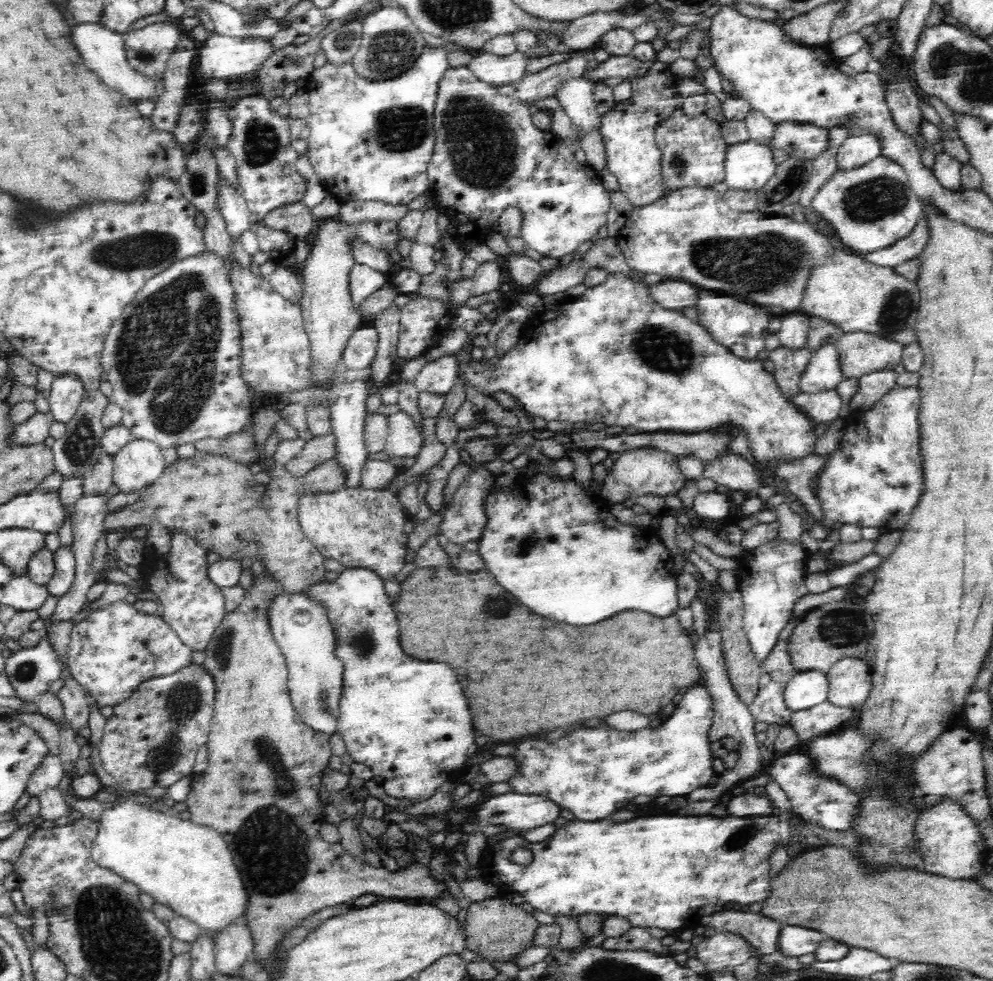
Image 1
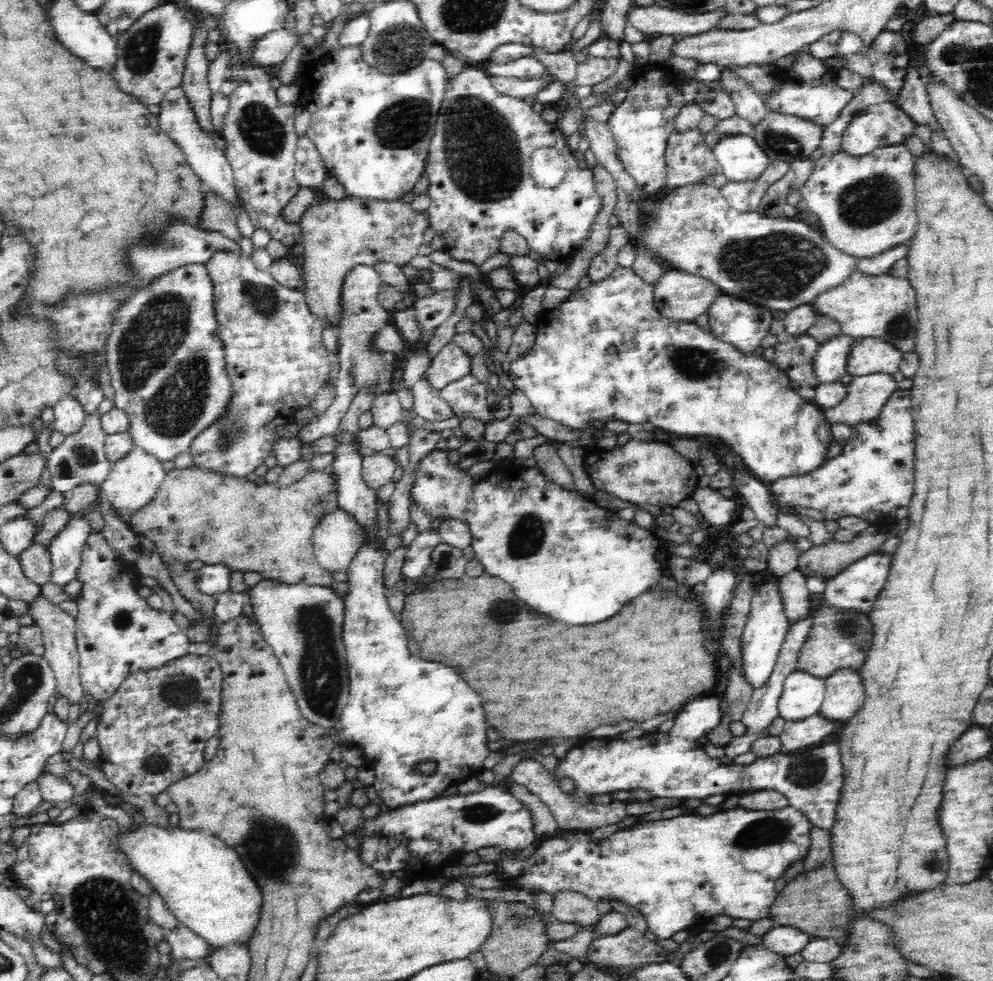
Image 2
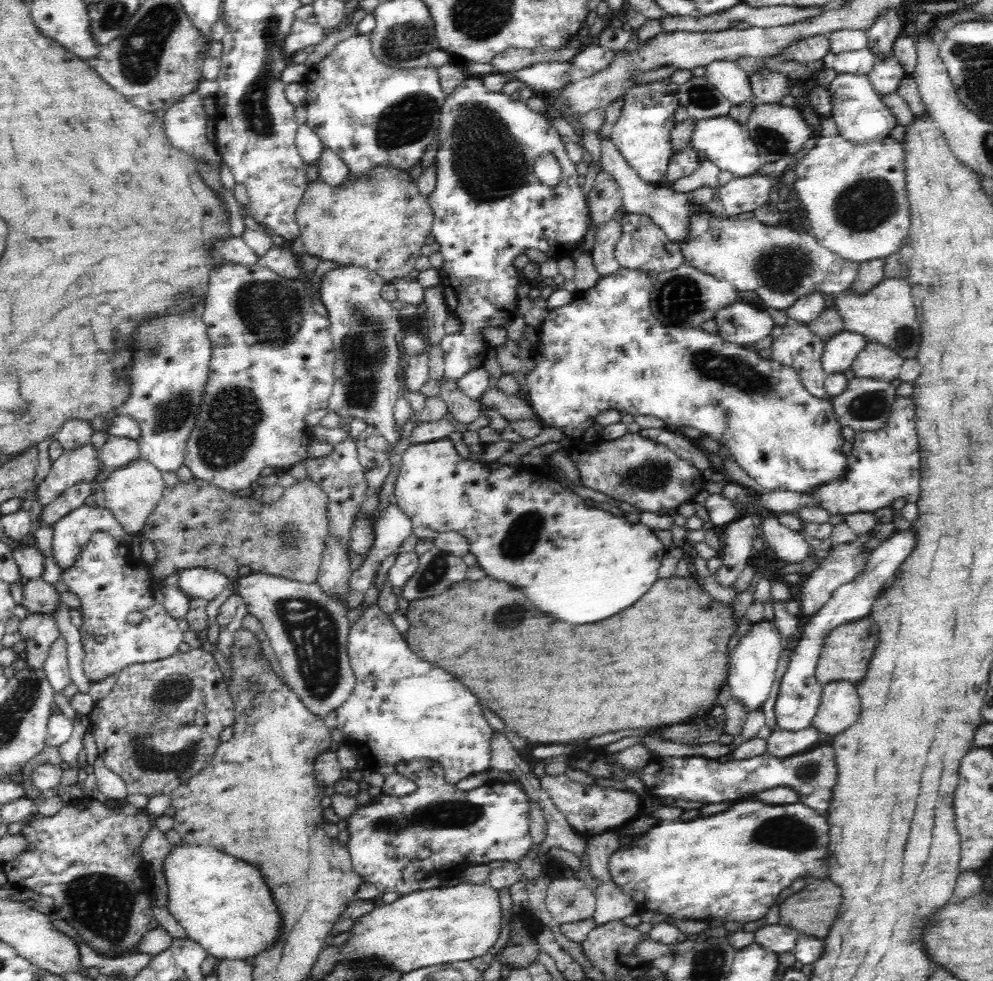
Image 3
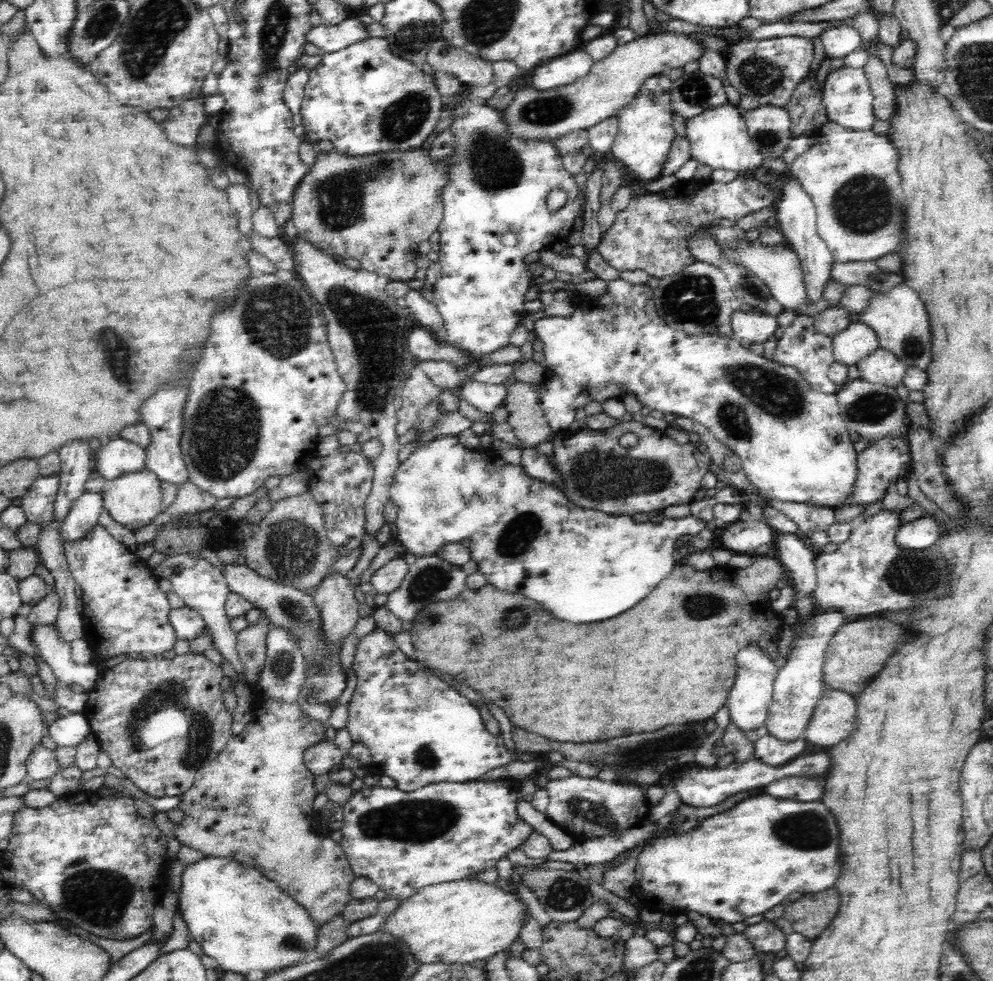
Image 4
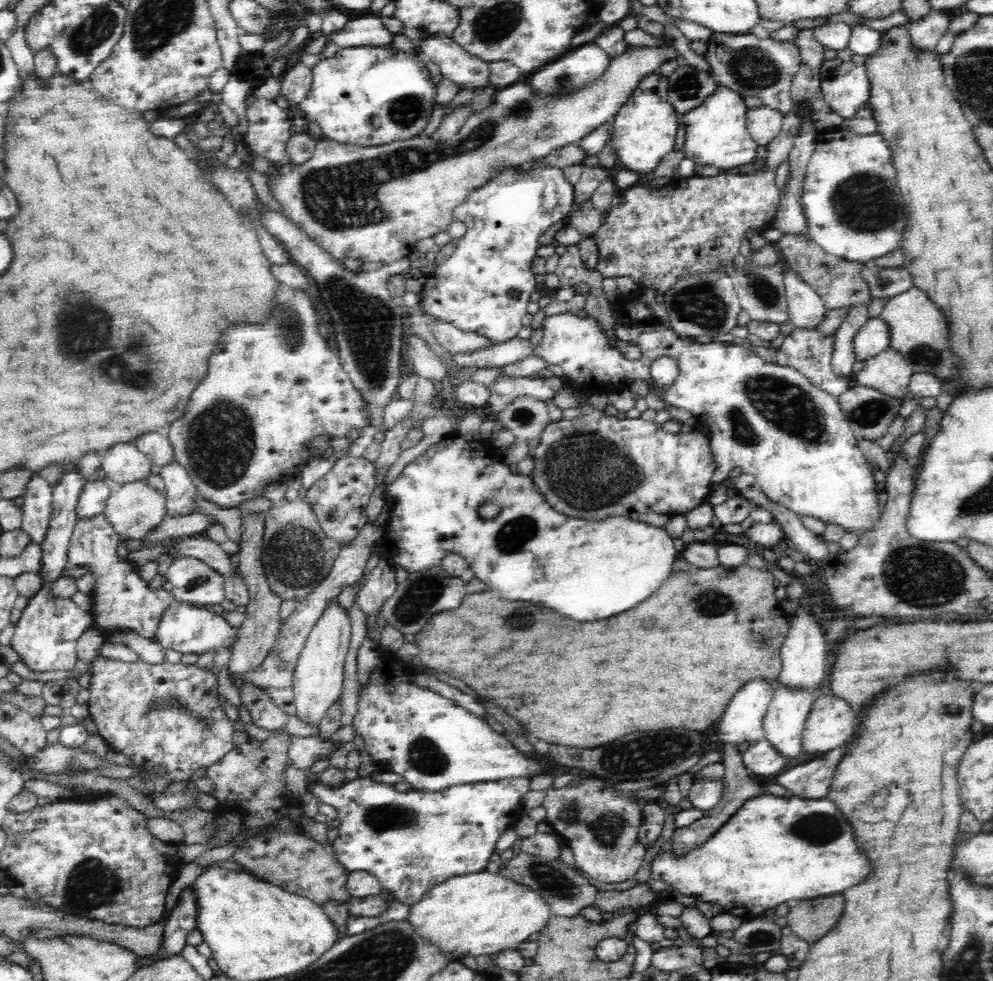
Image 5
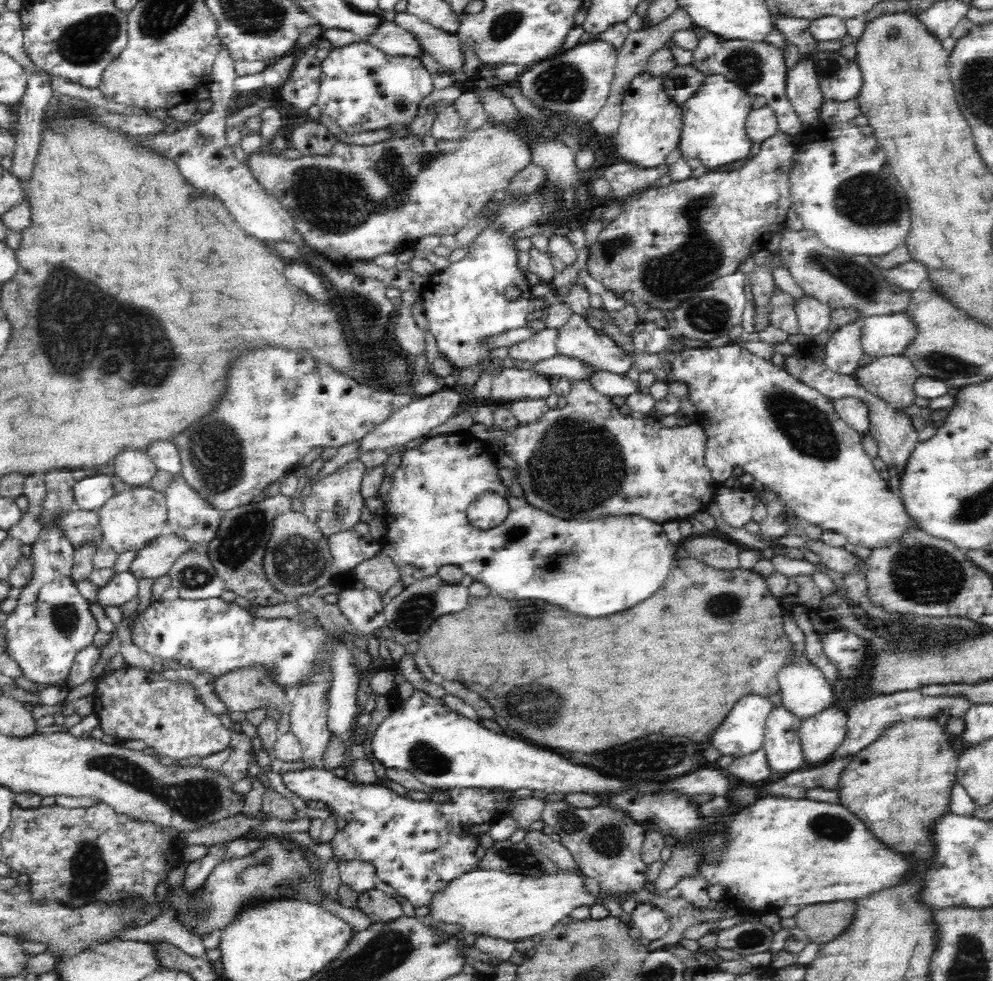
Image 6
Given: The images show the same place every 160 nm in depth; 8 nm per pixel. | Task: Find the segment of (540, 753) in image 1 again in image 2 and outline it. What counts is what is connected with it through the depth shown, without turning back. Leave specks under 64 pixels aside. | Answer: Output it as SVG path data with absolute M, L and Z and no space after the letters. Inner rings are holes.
M710 694L702 698L690 700L682 712L674 720L674 728L670 734L648 734L636 738L632 742L622 740L588 740L576 748L572 748L554 770L554 775L560 778L572 778L576 782L576 792L572 792L572 799L578 802L588 802L588 794L606 794L616 790L630 790L642 788L648 790L652 796L658 798L707 798L714 794L741 794L751 791L772 789L778 791L788 799L788 804L802 811L813 826L830 830L835 823L836 807L839 804L841 790L844 784L844 770L842 770L839 744L818 744L793 753L776 753L767 757L756 757L751 764L740 765L736 763L724 764L720 758L710 757L696 740L712 731L723 722L720 711L720 696Z

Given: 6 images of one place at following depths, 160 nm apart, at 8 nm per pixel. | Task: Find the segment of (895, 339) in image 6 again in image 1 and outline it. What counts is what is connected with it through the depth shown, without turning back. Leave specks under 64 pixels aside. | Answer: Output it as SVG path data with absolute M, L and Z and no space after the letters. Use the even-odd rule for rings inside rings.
M836 343L823 344L814 351L798 384L802 394L834 390L844 378L839 365Z

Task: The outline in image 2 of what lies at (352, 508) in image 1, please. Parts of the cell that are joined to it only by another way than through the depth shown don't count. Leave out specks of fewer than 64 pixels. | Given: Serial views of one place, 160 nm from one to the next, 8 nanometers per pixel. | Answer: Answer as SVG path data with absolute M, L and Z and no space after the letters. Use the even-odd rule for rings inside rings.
M389 500L387 503L376 502L376 524L373 530L368 530L360 524L355 516L346 512L343 508L337 506L332 512L326 512L324 516L317 521L316 528L312 532L312 540L314 543L314 554L317 563L328 572L346 572L352 559L356 556L360 547L364 543L374 542L380 546L380 551L384 555L388 555L384 549L384 541L391 532L391 515Z

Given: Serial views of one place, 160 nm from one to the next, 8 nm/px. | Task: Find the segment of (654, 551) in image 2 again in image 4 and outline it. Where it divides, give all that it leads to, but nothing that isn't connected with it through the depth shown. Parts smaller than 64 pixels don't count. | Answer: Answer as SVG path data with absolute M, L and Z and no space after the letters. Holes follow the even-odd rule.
M452 434L438 436L434 440L428 441L428 444L416 448L405 461L401 462L392 479L389 494L391 502L396 505L397 510L395 540L404 546L405 553L412 552L417 558L434 557L438 548L442 548L444 544L460 543L467 545L471 550L471 558L477 564L477 570L485 575L488 584L500 588L502 592L520 592L526 598L532 598L532 600L540 602L556 618L572 622L572 624L588 624L588 622L608 620L608 618L614 618L614 616L626 612L628 608L632 608L640 600L644 600L644 596L648 596L648 592L652 592L678 564L674 559L674 551L679 545L678 538L683 534L697 535L706 528L706 522L693 515L679 519L666 519L664 517L661 523L655 524L651 521L636 522L632 515L608 516L608 514L594 508L572 506L558 486L530 478L521 465L507 463L494 454L492 450L480 453L476 449L468 449L460 444L457 435Z

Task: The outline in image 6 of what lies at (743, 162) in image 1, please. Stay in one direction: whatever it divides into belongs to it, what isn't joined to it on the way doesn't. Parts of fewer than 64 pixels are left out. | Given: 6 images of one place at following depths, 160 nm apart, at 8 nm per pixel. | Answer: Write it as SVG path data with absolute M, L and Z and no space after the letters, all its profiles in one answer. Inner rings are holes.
M721 74L705 75L702 86L684 104L681 104L683 111L683 130L679 142L679 149L682 159L698 159L701 164L708 168L718 168L724 164L730 164L738 160L749 159L752 148L752 141L748 139L745 124L748 113L752 111L752 96L736 83L730 82L728 77Z

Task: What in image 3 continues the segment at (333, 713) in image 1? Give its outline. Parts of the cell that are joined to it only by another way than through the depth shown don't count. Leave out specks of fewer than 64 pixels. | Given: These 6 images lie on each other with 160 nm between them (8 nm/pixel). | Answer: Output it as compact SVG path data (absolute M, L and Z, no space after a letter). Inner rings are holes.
M390 503L377 520L374 527L371 551L365 556L356 577L350 579L349 588L356 592L366 593L380 563L386 556L396 553L402 542L412 534L412 523L408 515L401 511L396 503ZM251 572L237 579L237 593L244 600L249 614L254 615L268 636L271 647L287 678L288 685L301 698L301 701L314 715L324 718L328 712L336 710L348 700L355 687L356 677L347 652L349 623L348 604L340 601L340 597L330 597L320 585L306 584L297 580L288 580L281 576L272 576Z

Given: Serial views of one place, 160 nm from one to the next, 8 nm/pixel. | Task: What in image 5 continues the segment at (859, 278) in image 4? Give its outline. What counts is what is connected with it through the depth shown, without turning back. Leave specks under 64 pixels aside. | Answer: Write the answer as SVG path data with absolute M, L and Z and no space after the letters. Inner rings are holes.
M879 266L860 268L860 278L868 283L868 290L873 297L889 299L901 292L914 287L912 275L908 269L902 267L880 268Z

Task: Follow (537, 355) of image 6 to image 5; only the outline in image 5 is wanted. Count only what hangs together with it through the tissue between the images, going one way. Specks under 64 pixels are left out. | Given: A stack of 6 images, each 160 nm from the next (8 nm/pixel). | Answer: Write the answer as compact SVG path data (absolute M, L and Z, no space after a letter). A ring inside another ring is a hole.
M516 336L503 343L493 343L492 346L476 350L476 352L452 355L454 355L453 364L458 369L462 367L503 367L514 364L518 360L524 360L524 357L531 354L536 354L536 348L532 349L528 339L520 339L519 336Z

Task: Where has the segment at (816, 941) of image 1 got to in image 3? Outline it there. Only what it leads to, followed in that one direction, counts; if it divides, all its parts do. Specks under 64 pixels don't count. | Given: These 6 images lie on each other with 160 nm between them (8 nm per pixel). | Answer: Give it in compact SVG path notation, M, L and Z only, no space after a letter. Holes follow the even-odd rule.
M764 924L755 932L754 942L770 952L791 952L798 940L795 928L782 924Z

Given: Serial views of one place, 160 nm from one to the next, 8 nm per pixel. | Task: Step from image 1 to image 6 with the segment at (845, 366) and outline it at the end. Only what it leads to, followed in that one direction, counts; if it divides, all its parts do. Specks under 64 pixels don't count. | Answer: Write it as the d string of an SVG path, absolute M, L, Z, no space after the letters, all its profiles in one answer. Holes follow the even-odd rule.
M902 355L873 359L853 376L865 391L902 409L914 405L914 382L920 375L913 362Z

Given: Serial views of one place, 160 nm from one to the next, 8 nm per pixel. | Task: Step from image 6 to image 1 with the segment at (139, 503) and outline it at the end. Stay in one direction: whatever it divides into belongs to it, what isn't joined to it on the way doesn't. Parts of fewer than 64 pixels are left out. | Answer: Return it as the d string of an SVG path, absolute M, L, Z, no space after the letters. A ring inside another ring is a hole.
M136 438L113 456L113 463L113 484L119 492L147 489L167 469L159 445Z

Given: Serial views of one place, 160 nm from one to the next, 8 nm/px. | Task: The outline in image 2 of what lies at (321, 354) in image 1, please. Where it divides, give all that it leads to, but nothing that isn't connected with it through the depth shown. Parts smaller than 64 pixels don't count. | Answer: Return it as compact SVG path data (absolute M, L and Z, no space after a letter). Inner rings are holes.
M346 195L342 200L334 200L330 197L318 200L318 203L312 203L310 207L303 212L299 225L301 228L302 247L304 252L302 270L302 282L300 286L304 291L304 296L312 315L320 319L324 326L326 320L338 324L343 315L341 304L341 284L347 272L352 268L364 264L374 266L376 262L391 262L396 266L406 266L415 256L419 254L419 249L425 244L423 242L424 230L428 228L429 214L427 211L416 211L411 202L404 199L393 201L358 199L354 196Z

